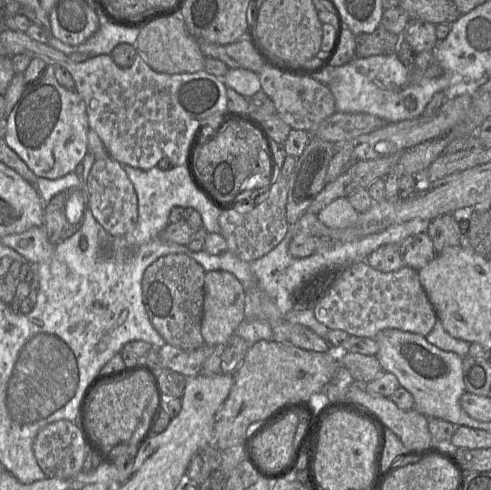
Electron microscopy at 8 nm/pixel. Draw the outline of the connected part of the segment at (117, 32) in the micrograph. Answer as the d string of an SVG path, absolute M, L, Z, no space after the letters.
M101 18L98 31L86 42L71 46L57 38L50 37L48 44L60 50L75 62L84 62L99 55L110 55L119 44L135 45L140 29L114 25Z

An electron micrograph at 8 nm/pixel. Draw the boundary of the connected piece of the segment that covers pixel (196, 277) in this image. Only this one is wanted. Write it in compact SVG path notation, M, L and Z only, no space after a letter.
M182 253L158 258L143 275L143 303L152 325L166 343L184 351L194 351L205 344L201 333L205 275L198 262Z

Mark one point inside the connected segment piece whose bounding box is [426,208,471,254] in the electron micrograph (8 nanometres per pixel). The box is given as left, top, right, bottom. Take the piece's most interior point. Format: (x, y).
(444, 231)

